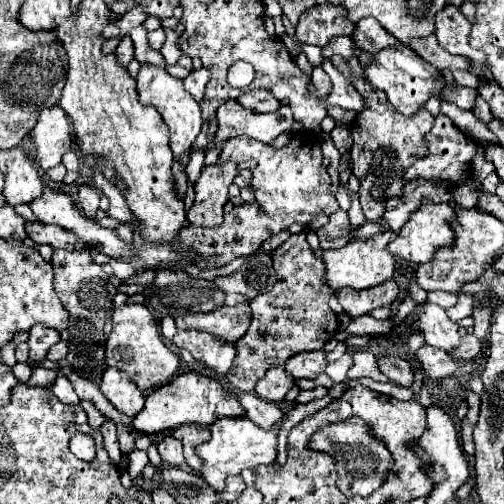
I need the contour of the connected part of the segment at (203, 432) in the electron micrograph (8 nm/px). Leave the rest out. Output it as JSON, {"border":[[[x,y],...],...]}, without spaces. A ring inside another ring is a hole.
{"border":[[[184,424],[184,426],[178,426],[176,430],[172,430],[170,434],[184,444],[186,464],[194,472],[200,472],[200,468],[202,468],[204,462],[200,460],[200,456],[196,456],[196,446],[210,440],[210,430],[208,428],[196,428],[196,424]]]}

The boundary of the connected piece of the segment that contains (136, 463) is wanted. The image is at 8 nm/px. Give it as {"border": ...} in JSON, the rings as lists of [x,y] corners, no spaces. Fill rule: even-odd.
{"border":[[[134,449],[129,453],[129,466],[127,468],[131,480],[135,484],[141,476],[142,470],[148,464],[148,456],[145,450]]]}

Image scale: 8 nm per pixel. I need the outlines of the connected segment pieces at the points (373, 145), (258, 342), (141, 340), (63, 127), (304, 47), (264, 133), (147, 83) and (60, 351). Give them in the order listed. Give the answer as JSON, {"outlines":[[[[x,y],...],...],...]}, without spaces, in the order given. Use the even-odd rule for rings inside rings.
{"outlines":[[[[360,78],[356,82],[356,90],[368,100],[368,106],[356,116],[356,120],[350,126],[352,136],[354,136],[354,146],[350,152],[352,174],[362,184],[360,186],[360,202],[362,202],[364,216],[368,220],[378,220],[384,212],[384,202],[374,202],[370,198],[368,192],[370,192],[372,184],[388,184],[400,170],[408,168],[416,160],[416,156],[426,154],[424,134],[430,132],[430,128],[434,124],[434,116],[424,108],[420,112],[416,112],[416,116],[402,116],[400,112],[396,112],[396,108],[392,108],[392,104],[388,100],[382,98],[382,92],[374,90],[364,78]]],[[[294,234],[278,246],[272,264],[278,280],[270,292],[252,300],[252,324],[236,342],[236,358],[226,376],[228,382],[242,392],[254,390],[268,368],[282,366],[298,352],[324,348],[324,344],[338,332],[336,314],[328,306],[328,298],[334,292],[324,284],[324,262],[308,246],[306,234]]],[[[124,304],[112,314],[114,330],[106,342],[106,364],[126,372],[140,390],[158,388],[174,378],[180,358],[164,344],[158,318],[144,304]]],[[[54,104],[52,108],[42,108],[38,116],[38,124],[32,130],[32,138],[36,144],[36,160],[40,168],[48,170],[62,162],[62,156],[72,150],[72,122],[68,114]]],[[[294,40],[294,44],[290,44],[290,46],[294,46],[294,48],[300,46],[300,52],[304,52],[314,66],[318,66],[318,64],[322,62],[322,48],[318,48],[318,46],[308,46],[308,44],[302,44],[302,42],[296,42],[296,40]]],[[[228,100],[218,106],[218,132],[216,132],[216,146],[238,134],[246,134],[250,138],[272,142],[282,132],[290,132],[294,126],[294,116],[288,106],[280,106],[276,112],[260,114],[242,108],[234,100]]],[[[142,64],[136,82],[138,82],[140,102],[152,104],[162,114],[162,120],[170,130],[170,148],[172,148],[174,156],[178,158],[178,156],[186,154],[190,150],[190,146],[194,144],[196,136],[200,134],[200,128],[202,128],[202,112],[200,112],[198,102],[192,100],[192,96],[188,96],[180,78],[170,76],[164,68],[154,66],[154,64]]],[[[60,340],[58,344],[54,344],[54,346],[48,350],[48,354],[46,354],[46,360],[52,360],[52,362],[56,362],[56,360],[64,358],[64,354],[66,354],[66,352],[68,352],[68,342]]]]}

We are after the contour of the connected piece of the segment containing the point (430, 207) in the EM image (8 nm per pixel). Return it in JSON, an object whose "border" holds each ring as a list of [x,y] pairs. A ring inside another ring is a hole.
{"border":[[[422,200],[422,206],[410,216],[410,220],[402,226],[398,232],[398,238],[388,244],[388,250],[396,257],[404,258],[414,264],[424,264],[436,256],[436,250],[450,246],[454,240],[454,230],[452,230],[452,220],[456,220],[454,208],[450,204],[436,204],[432,200]],[[398,240],[398,242],[396,242]]]}

